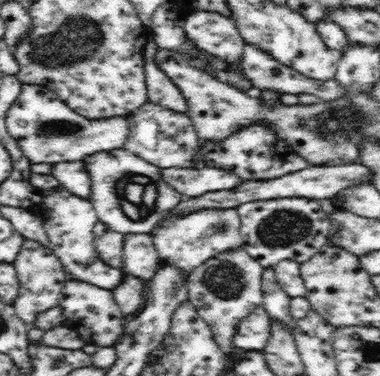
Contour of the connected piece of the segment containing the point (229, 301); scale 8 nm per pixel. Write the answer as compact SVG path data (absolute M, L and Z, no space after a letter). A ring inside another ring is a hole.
M237 247L216 254L188 273L189 302L197 309L199 316L205 319L217 344L227 354L237 354L237 349L231 344L231 336L235 334L237 325L253 309L263 306L263 271L263 266L249 256L244 247Z

